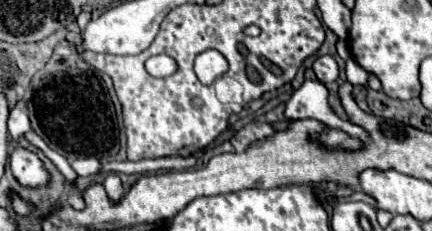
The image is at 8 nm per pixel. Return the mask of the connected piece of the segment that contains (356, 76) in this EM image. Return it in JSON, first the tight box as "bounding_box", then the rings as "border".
{"bounding_box":[346,59,368,87],"border":[[[348,59],[348,61],[346,61],[346,79],[348,79],[348,83],[352,83],[354,87],[366,85],[368,73],[366,73],[354,59]]]}

